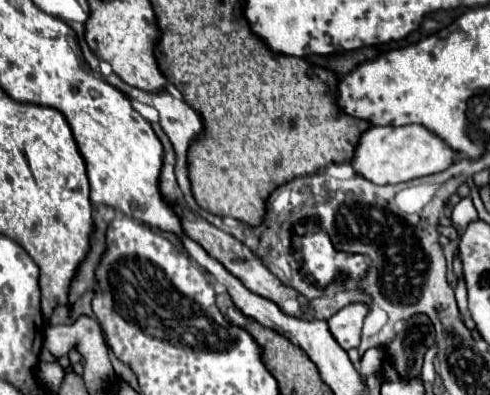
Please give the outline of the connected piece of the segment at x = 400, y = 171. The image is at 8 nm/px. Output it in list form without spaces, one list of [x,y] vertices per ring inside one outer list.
[[[406,124],[398,128],[372,126],[362,134],[352,166],[362,178],[374,184],[400,184],[442,172],[456,162],[456,156],[458,156],[456,150],[452,150],[442,138],[426,130],[422,124]]]

